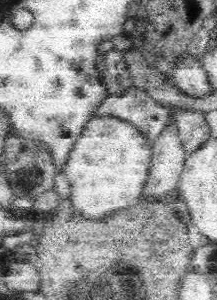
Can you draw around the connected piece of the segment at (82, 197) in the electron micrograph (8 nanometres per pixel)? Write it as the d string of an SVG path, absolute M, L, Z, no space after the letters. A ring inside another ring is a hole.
M114 117L91 119L68 152L62 167L77 213L100 221L142 201L151 164L152 142L134 125Z

